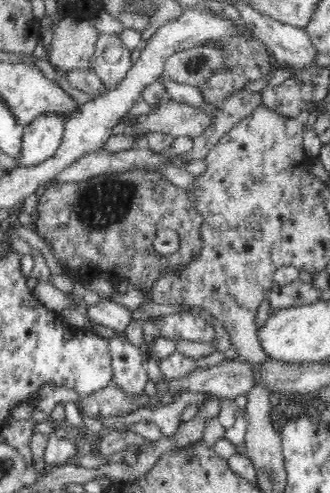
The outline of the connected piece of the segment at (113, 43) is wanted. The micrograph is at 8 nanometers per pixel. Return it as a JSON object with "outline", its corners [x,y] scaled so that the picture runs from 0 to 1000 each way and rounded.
{"outline":[[[300,69],[273,132],[303,156],[315,178],[355,176],[403,136],[397,105],[361,71]]]}

